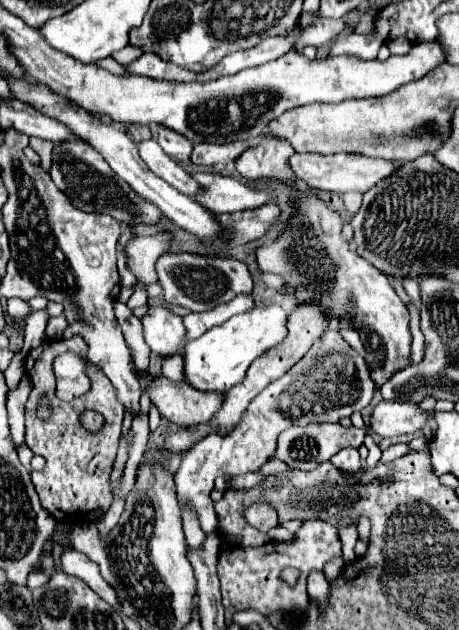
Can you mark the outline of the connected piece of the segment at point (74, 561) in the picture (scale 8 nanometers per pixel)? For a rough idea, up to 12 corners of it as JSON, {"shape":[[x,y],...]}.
{"shape":[[67,549],[63,571],[89,585],[119,611],[117,593],[87,555]]}

